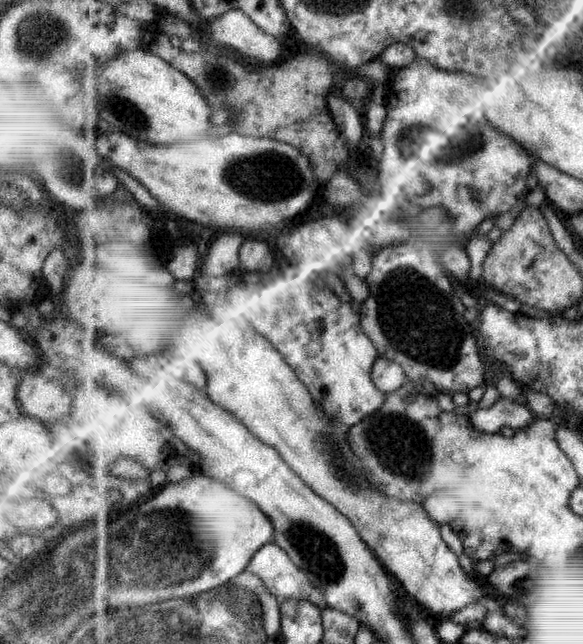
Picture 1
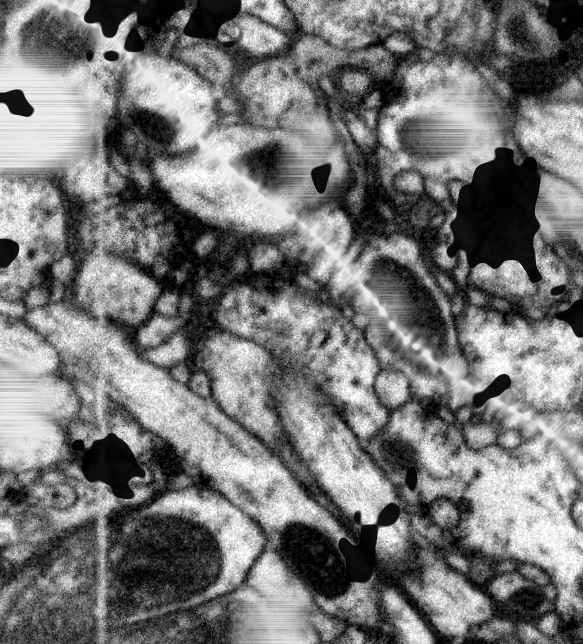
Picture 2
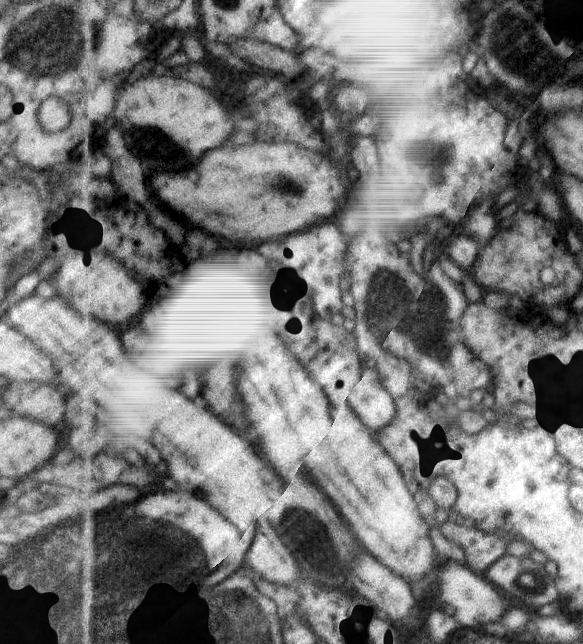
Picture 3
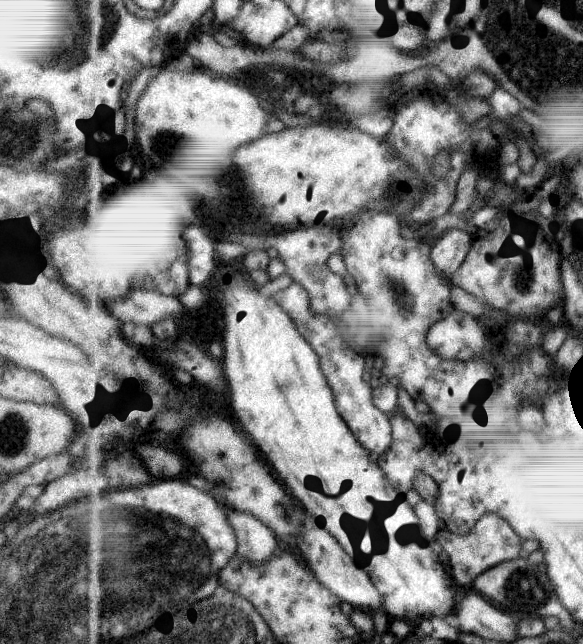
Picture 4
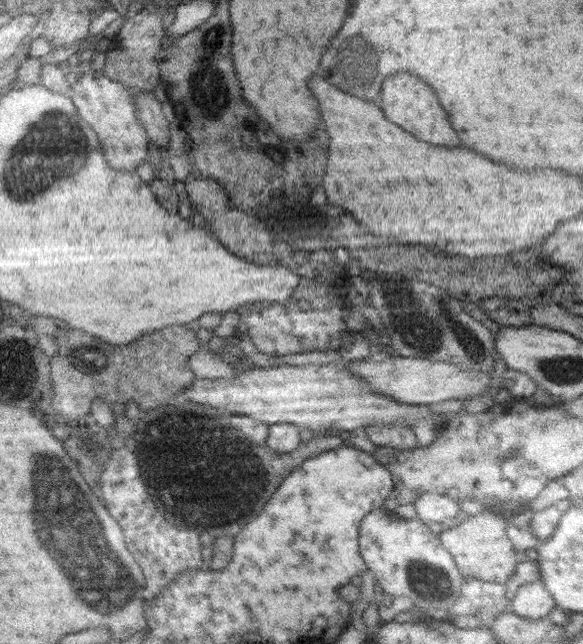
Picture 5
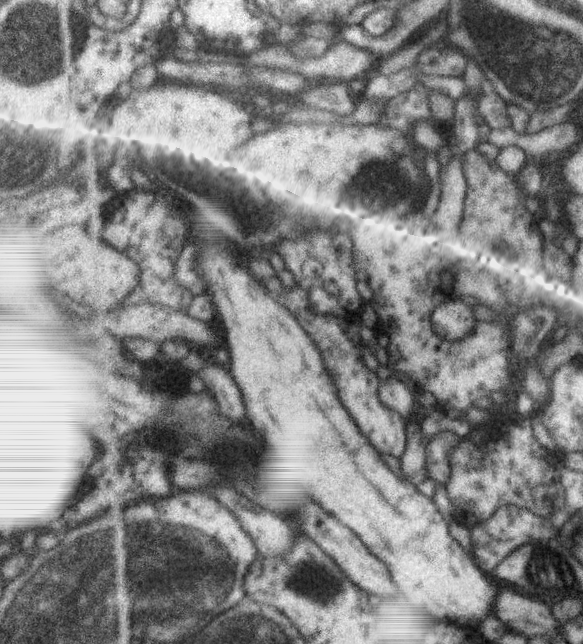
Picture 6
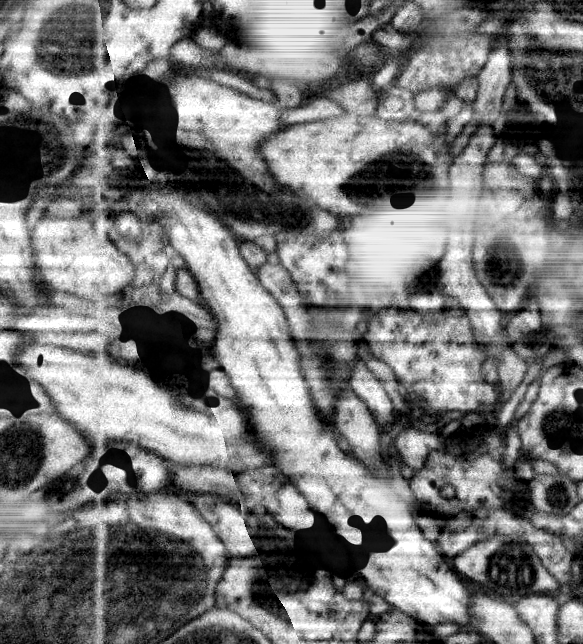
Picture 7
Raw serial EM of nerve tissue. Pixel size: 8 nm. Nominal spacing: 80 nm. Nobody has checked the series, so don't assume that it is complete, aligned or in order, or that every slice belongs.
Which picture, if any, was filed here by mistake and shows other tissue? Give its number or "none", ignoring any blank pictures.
5

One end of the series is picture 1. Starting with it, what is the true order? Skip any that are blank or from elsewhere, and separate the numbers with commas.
1, 2, 3, 4, 6, 7

